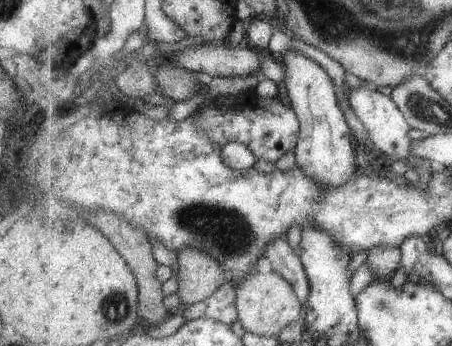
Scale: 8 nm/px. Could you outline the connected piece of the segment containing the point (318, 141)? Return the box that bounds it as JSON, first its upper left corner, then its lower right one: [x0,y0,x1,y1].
[283,52,356,187]

